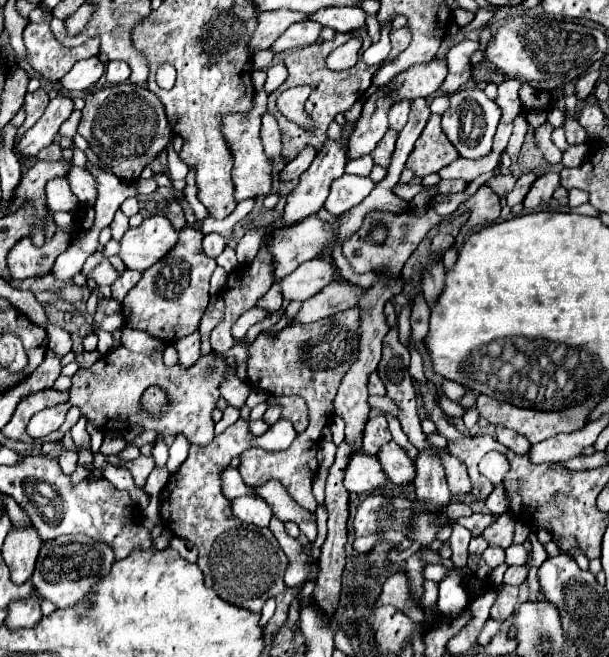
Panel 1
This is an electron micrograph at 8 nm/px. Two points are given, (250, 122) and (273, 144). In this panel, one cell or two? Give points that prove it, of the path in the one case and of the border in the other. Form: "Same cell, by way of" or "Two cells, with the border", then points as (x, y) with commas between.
Two cells, with the border (267, 112), (265, 112), (264, 116), (261, 118), (261, 144), (263, 144), (264, 155), (272, 162)

